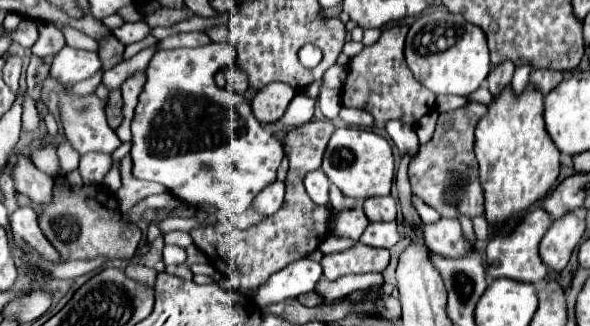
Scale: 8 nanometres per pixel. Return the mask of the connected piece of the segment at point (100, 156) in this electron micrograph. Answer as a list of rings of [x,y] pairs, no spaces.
[[[89,152],[89,154],[83,154],[81,156],[81,162],[79,162],[79,172],[83,176],[83,184],[99,184],[105,174],[111,170],[111,164],[113,164],[113,158],[111,154],[105,154],[105,152]]]

